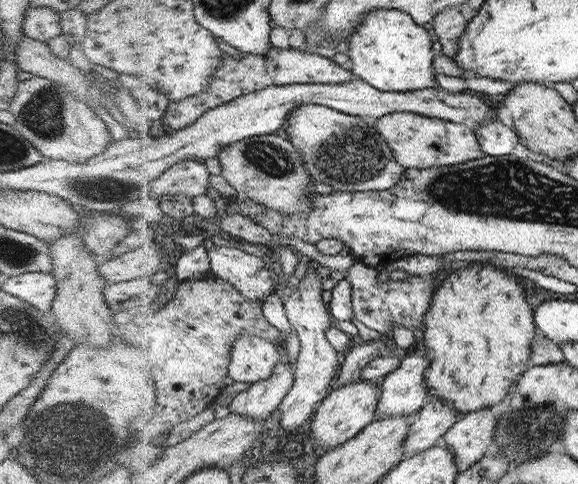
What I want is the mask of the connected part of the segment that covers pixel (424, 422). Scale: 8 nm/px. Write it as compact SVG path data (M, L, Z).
M430 399L410 424L410 431L403 451L405 458L416 455L439 444L444 433L457 422L454 405L438 399Z

